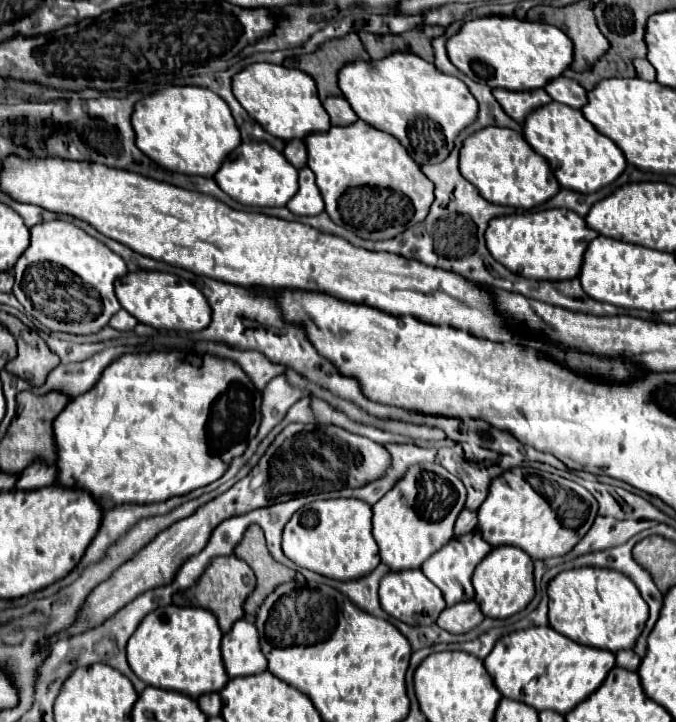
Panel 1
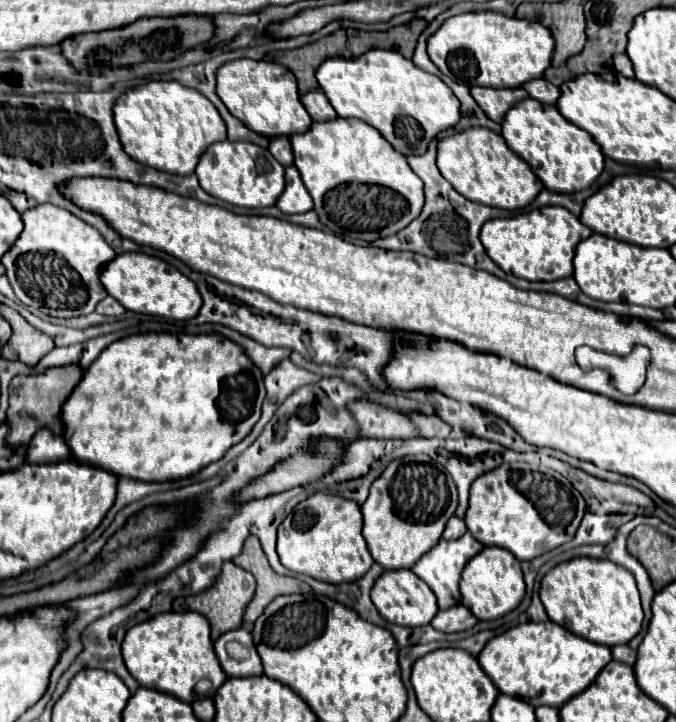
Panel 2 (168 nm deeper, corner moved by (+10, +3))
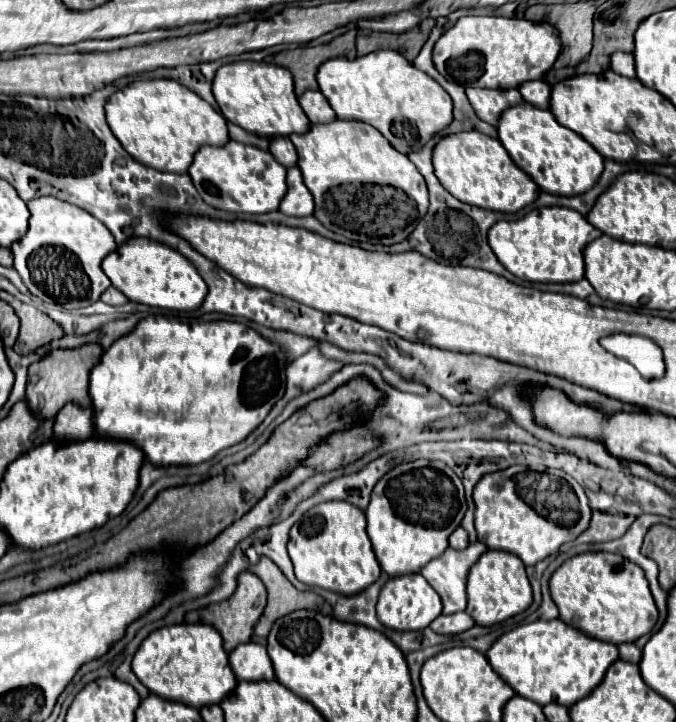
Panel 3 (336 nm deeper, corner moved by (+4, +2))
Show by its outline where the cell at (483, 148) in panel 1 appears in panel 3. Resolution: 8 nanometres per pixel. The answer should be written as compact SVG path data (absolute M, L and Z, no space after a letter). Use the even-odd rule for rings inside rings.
M479 131L451 133L443 137L433 149L433 167L435 167L435 177L439 179L439 183L455 199L481 209L515 213L531 205L541 193L535 181L531 181L531 177L527 177L527 173L523 173L511 161L503 145L497 139L487 137Z

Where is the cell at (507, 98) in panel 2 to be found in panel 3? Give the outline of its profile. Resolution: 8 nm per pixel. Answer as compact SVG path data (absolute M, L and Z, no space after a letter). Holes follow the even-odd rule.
M467 87L465 89L467 99L471 103L471 107L475 109L477 117L489 125L495 125L499 121L499 115L509 107L507 97L503 91L499 89L473 89Z

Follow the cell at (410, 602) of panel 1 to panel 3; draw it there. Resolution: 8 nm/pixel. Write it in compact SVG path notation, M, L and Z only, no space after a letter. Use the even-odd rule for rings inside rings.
M399 575L399 577L391 577L381 593L379 593L379 601L377 601L377 619L389 627L389 629L397 629L397 631L421 631L425 627L429 627L429 623L433 619L437 619L441 615L441 599L435 593L435 589L419 575Z

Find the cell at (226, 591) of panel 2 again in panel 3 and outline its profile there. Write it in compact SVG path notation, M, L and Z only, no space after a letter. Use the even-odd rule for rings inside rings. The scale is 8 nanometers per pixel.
M245 571L243 575L239 575L239 587L237 587L237 591L227 601L217 603L217 605L209 605L207 609L199 611L199 617L201 617L201 623L211 625L211 627L215 627L221 633L223 647L225 647L227 653L231 653L237 645L247 643L251 639L253 627L259 621L259 617L263 615L265 605L267 605L267 593L265 593L263 581L257 575ZM259 597L261 597L261 611L259 611Z

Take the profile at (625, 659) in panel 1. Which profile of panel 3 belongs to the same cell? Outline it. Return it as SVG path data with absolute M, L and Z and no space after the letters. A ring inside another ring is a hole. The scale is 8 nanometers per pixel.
M621 643L621 645L617 645L617 649L619 649L619 657L623 661L629 661L629 663L641 661L641 649L637 649L635 643Z

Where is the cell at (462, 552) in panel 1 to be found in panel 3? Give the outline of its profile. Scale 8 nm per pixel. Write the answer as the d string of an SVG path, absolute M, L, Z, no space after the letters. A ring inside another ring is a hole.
M479 541L471 543L463 551L455 551L449 547L443 555L439 555L437 559L429 561L427 567L423 567L421 575L439 593L439 597L443 601L443 613L445 615L465 611L465 605L467 605L467 593L465 593L467 573L485 551L487 551L487 547Z

